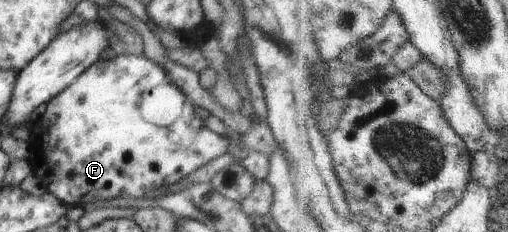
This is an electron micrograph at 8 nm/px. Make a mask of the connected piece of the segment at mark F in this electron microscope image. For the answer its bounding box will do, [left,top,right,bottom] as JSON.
[26,52,229,208]

